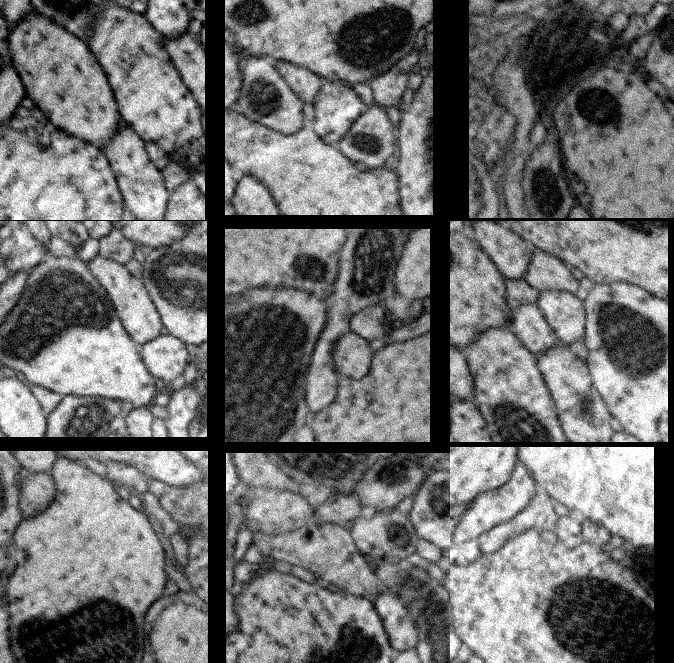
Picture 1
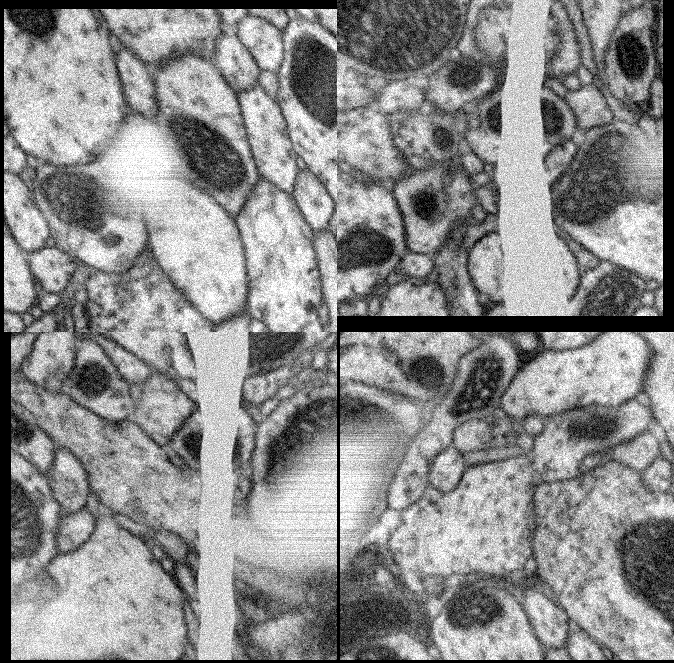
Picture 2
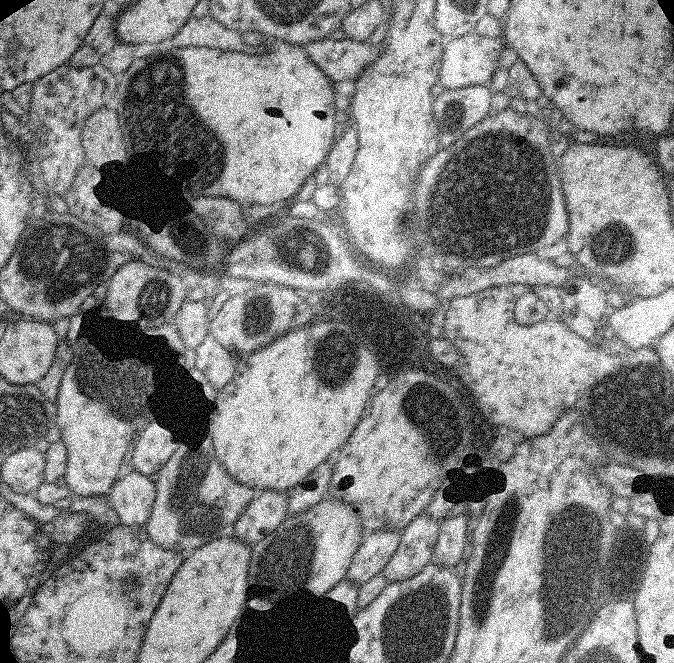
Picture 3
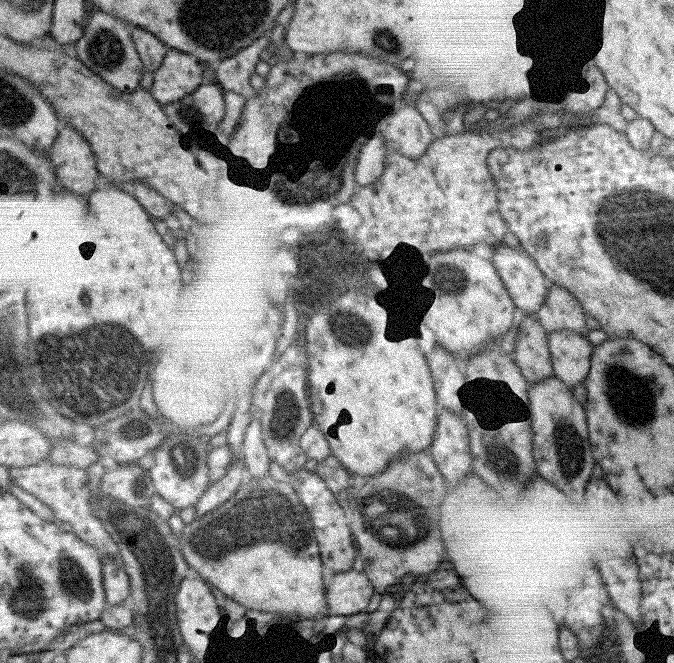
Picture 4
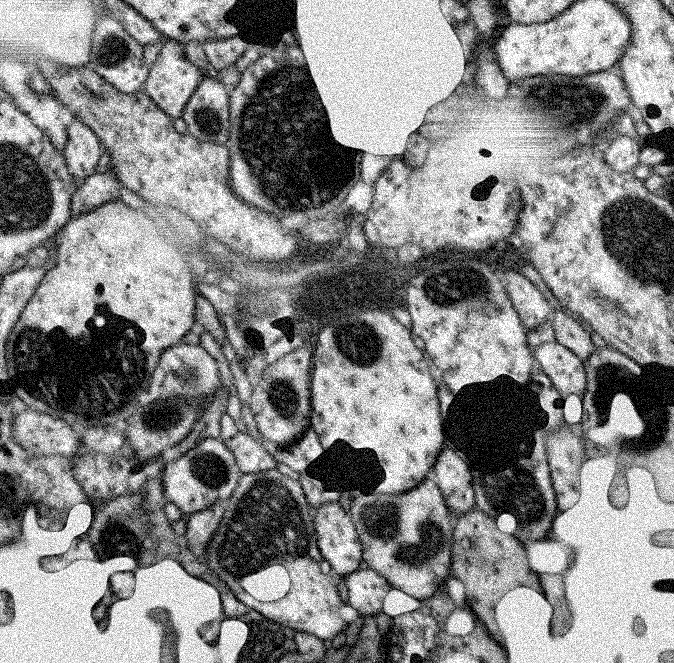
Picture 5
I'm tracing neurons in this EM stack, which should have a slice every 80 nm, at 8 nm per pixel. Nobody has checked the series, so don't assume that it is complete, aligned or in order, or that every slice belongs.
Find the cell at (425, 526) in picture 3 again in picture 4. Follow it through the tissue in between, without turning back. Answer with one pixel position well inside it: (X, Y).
(570, 354)

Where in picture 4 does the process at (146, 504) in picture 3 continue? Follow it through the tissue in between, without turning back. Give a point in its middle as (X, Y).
(349, 593)

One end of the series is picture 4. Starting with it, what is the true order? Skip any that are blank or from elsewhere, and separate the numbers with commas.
4, 1, 2, 5, 3

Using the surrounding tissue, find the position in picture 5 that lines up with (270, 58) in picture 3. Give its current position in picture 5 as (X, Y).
(68, 248)

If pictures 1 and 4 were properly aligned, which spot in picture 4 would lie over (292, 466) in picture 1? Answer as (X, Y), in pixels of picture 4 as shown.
(47, 398)

